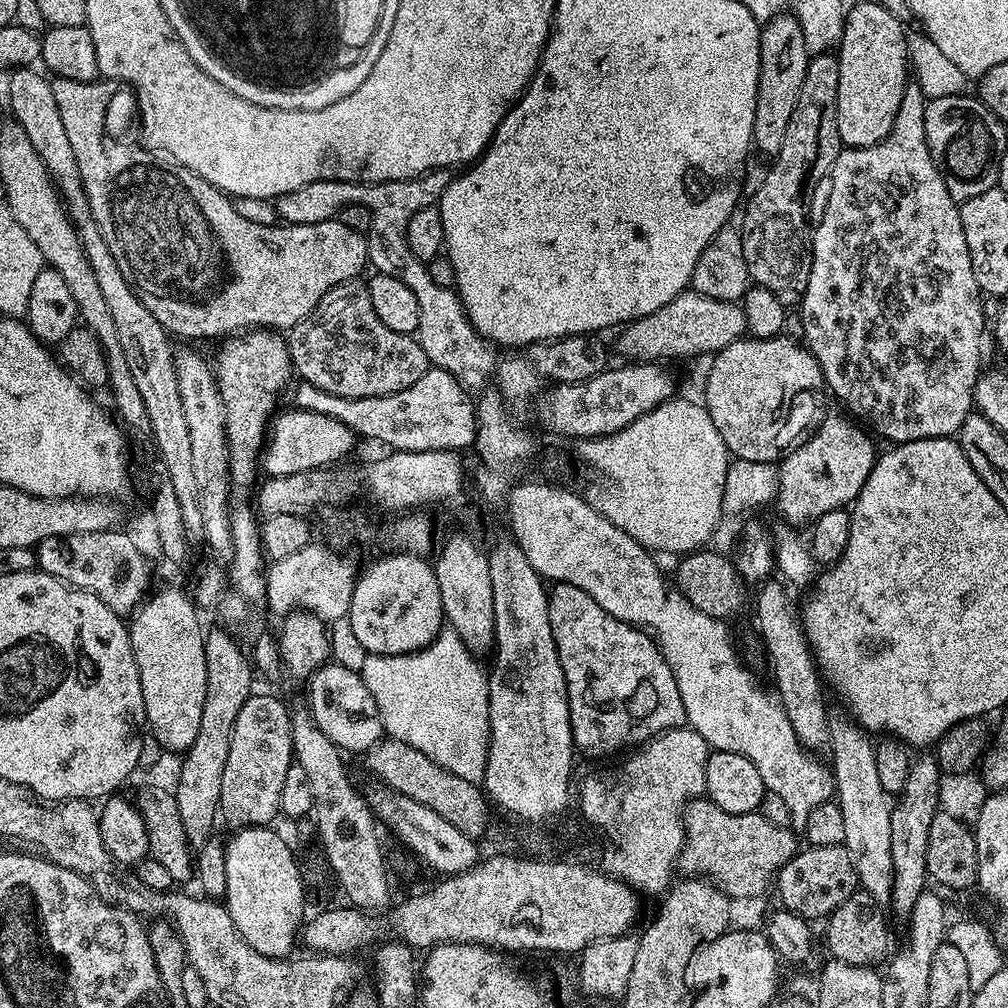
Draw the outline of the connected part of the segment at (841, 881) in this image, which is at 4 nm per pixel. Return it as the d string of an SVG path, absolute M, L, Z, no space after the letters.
M843 844L808 846L805 849L805 852L793 854L774 877L776 892L780 895L779 907L809 922L823 921L831 916L834 909L842 906L852 892L857 891L856 871Z

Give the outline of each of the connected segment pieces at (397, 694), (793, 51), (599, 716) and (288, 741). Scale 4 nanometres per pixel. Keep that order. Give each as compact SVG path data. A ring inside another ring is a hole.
M445 627L437 635L435 640L431 640L425 648L421 648L419 652L407 652L401 656L373 656L368 654L365 658L365 665L360 670L360 676L363 680L368 681L368 689L370 690L370 698L374 698L374 706L378 706L378 714L384 723L385 733L391 739L406 742L406 746L414 746L414 750L422 750L422 754L426 754L426 758L430 758L438 766L445 768L450 774L454 774L458 778L462 778L460 772L476 772L476 760L488 760L478 756L480 754L480 746L478 744L488 744L488 678L485 669L480 669L481 661L473 656L468 648L458 638L458 634L450 627Z
M786 15L772 17L760 29L760 77L752 142L755 151L768 158L774 158L782 150L782 138L786 134L786 126L790 126L790 114L794 114L794 106L798 106L802 78L806 78L806 66L810 59L802 27L795 15Z
M556 584L553 589L548 592L548 618L558 662L564 671L575 751L588 756L612 756L644 744L669 728L681 727L686 720L682 698L656 641L647 632L634 630L632 625L606 614L606 610L602 610L590 594L578 590L578 586Z
M253 694L238 710L230 755L222 774L219 815L233 824L233 829L268 826L278 816L286 772L294 762L289 705L276 696Z

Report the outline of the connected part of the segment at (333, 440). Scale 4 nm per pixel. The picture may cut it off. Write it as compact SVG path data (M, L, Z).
M301 408L291 411L281 411L271 421L262 453L262 468L268 471L269 477L302 474L315 468L339 465L343 461L340 459L358 443L356 433L350 430L350 426L338 422L338 418L326 418L324 414L314 414Z

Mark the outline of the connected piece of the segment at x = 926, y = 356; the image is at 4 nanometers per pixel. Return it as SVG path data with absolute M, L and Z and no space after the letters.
M909 83L908 89L902 94L902 106L898 106L894 126L890 126L890 134L886 134L886 138L882 138L882 142L874 146L845 147L838 154L832 164L832 185L828 188L824 213L821 214L820 221L817 224L815 221L814 224L810 282L798 305L803 343L822 370L827 391L832 391L853 412L853 417L861 416L856 418L865 425L872 424L873 433L881 432L886 439L892 440L888 442L896 444L905 444L911 440L933 440L939 436L952 438L959 433L962 422L974 408L976 378L982 371L980 339L984 336L986 326L982 293L974 278L970 246L966 246L966 230L962 230L960 204L950 198L950 190L946 190L946 182L942 182L942 174L938 174L938 166L934 166L934 158L930 158L930 150L926 146L925 114L926 99L922 90L917 83Z

